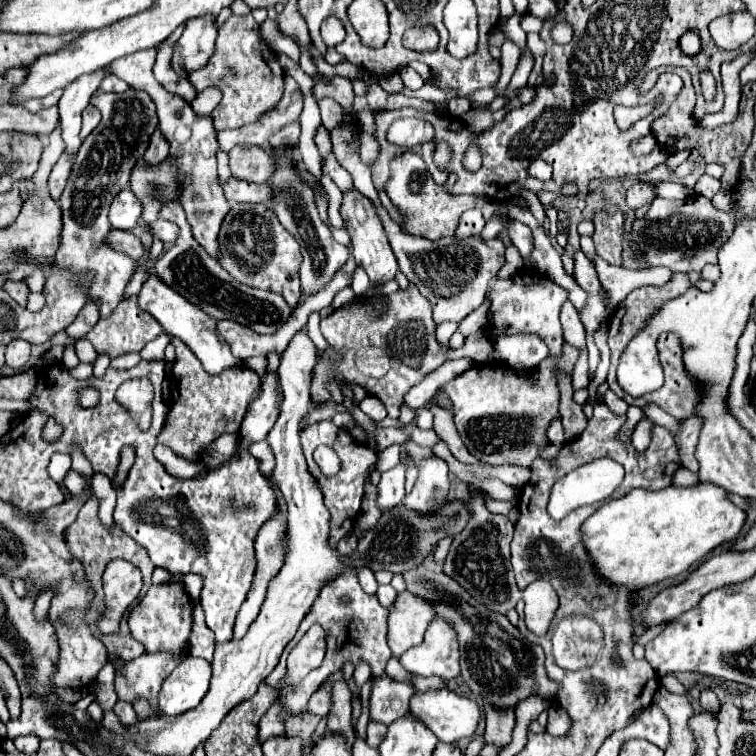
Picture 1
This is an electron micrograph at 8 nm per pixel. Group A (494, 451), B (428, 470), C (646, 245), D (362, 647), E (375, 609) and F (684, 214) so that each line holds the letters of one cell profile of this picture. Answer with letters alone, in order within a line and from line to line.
A
B
C F
D E

